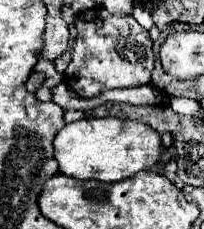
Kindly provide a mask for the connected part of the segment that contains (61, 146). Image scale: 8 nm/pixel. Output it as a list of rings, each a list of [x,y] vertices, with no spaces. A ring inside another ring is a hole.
[[[82,118],[66,124],[54,138],[54,158],[60,172],[76,180],[120,182],[140,170],[152,168],[160,162],[162,152],[164,148],[158,132],[142,122],[122,118]]]

